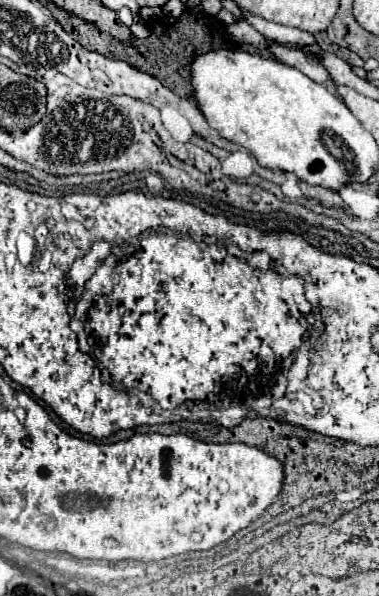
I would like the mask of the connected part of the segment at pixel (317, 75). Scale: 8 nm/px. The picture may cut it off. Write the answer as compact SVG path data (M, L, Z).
M274 40L268 42L268 50L274 54L276 60L298 68L302 74L306 74L314 82L326 82L330 78L326 68L320 64L320 60L304 54L302 50L294 50L294 48L290 48L286 44L278 44Z

